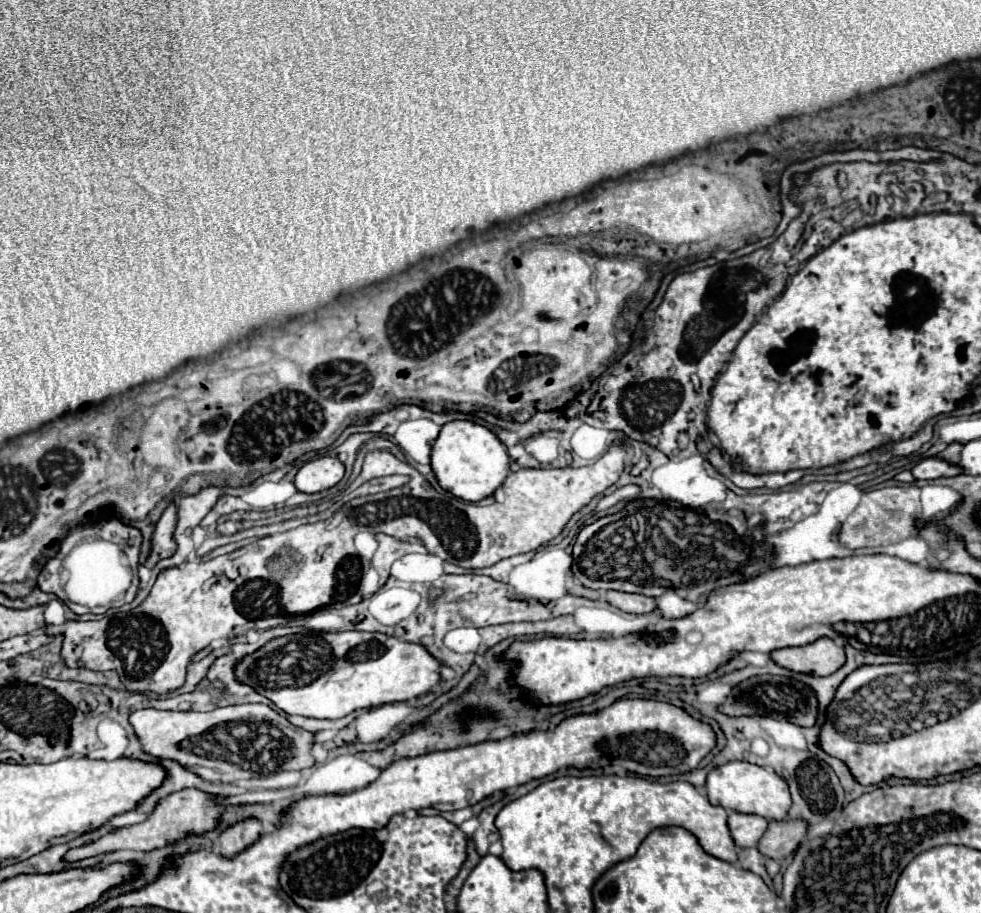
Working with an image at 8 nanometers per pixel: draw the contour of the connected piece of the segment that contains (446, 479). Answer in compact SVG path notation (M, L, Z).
M454 420L442 426L432 446L432 470L444 490L466 502L480 502L502 486L510 472L510 456L500 438L486 426L470 420Z

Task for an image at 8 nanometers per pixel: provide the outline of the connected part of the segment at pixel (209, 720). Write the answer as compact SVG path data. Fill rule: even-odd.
M236 704L216 708L210 712L194 712L194 710L164 712L156 708L142 708L130 714L130 724L146 754L150 754L156 760L174 760L208 782L234 782L234 780L260 778L282 770L302 770L314 764L314 758L310 756L314 734L302 728L294 728L284 716L280 716L266 704Z

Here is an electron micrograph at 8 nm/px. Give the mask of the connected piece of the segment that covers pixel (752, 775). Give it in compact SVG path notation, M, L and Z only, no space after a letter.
M732 760L722 766L710 770L706 778L706 792L708 800L714 806L722 806L736 812L754 812L758 816L766 816L770 820L784 820L788 816L788 808L792 804L788 784L778 776L772 768L764 768L750 762Z

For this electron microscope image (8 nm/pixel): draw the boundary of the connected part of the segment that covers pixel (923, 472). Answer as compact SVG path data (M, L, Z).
M926 458L922 462L918 462L912 470L912 476L916 480L934 480L934 478L942 478L942 476L956 476L960 472L954 472L954 466L944 462L944 460L938 460L938 458Z

